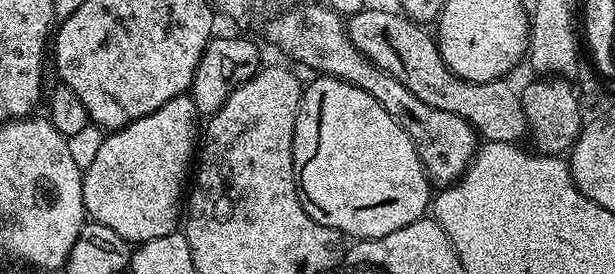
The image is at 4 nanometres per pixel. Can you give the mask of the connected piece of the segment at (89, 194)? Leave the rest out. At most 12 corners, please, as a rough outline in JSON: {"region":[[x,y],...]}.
{"region":[[188,95],[107,132],[87,218],[175,232],[199,141]]}

